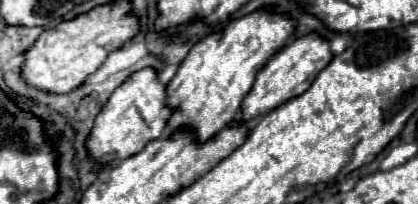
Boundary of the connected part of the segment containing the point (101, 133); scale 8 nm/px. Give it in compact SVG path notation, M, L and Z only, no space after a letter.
M145 67L135 71L121 83L115 93L109 97L105 109L97 115L95 127L87 139L89 155L95 159L97 165L113 163L127 159L139 153L151 139L157 139L165 133L167 121L173 115L173 107L167 103L165 87L153 67Z

